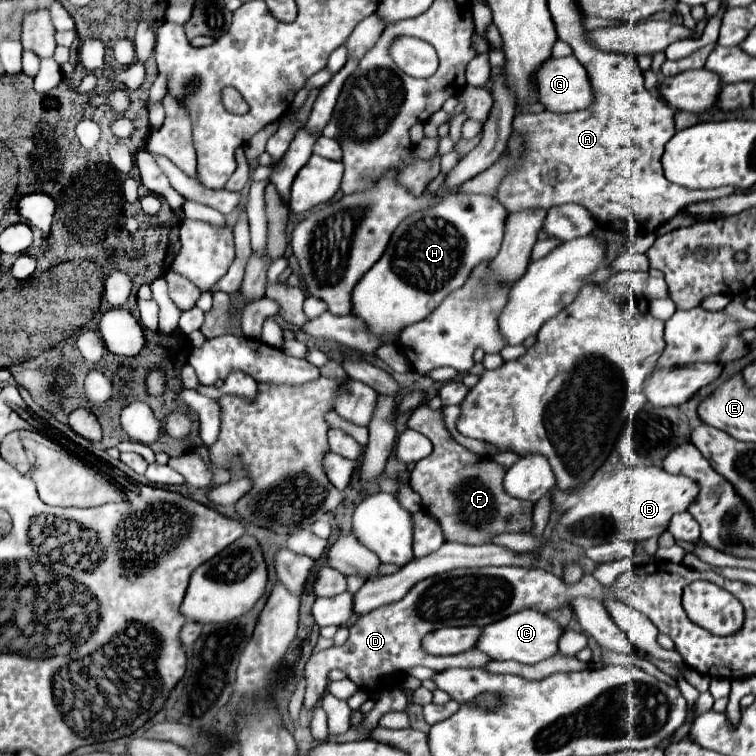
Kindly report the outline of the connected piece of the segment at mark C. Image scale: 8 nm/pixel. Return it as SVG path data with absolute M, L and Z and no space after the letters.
M524 609L514 615L508 615L496 623L490 623L488 627L482 627L482 635L476 643L476 649L486 653L494 661L518 661L518 663L538 663L558 651L558 639L562 635L562 629L552 621L548 615Z

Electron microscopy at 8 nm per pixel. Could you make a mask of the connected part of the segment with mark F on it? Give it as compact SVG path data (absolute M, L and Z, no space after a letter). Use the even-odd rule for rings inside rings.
M420 405L410 415L408 429L426 435L434 445L434 451L426 459L420 459L410 473L410 487L422 497L424 511L440 523L446 541L486 545L492 543L492 535L532 533L534 505L504 491L502 481L506 469L500 467L500 463L486 455L472 453L454 441L450 431L444 427L442 409L434 411L430 405Z

